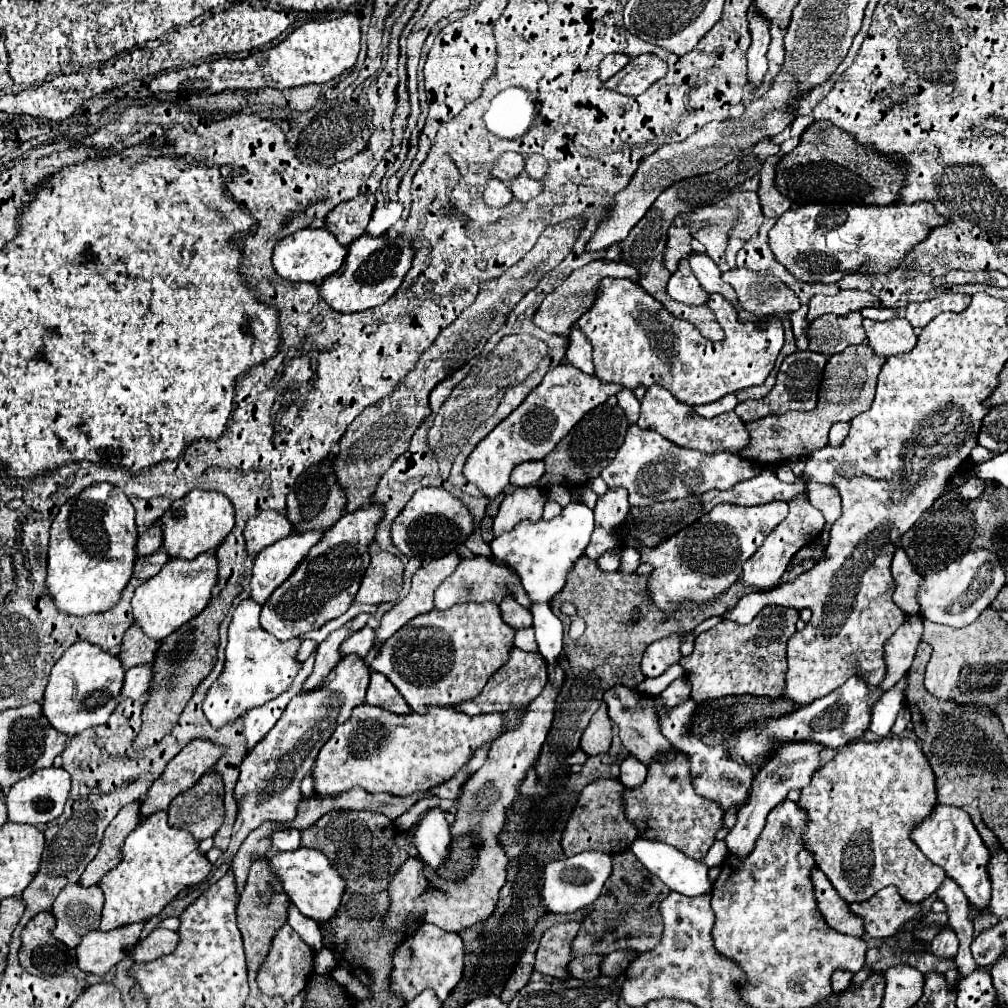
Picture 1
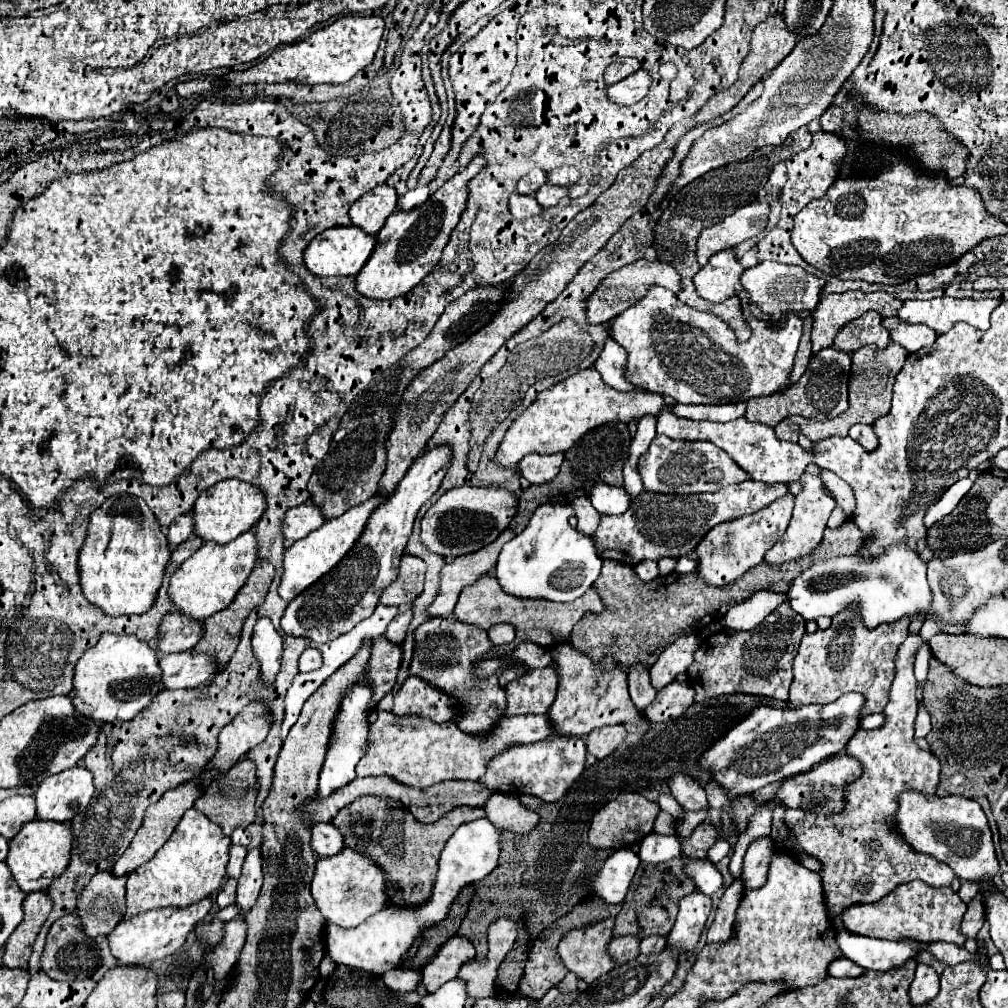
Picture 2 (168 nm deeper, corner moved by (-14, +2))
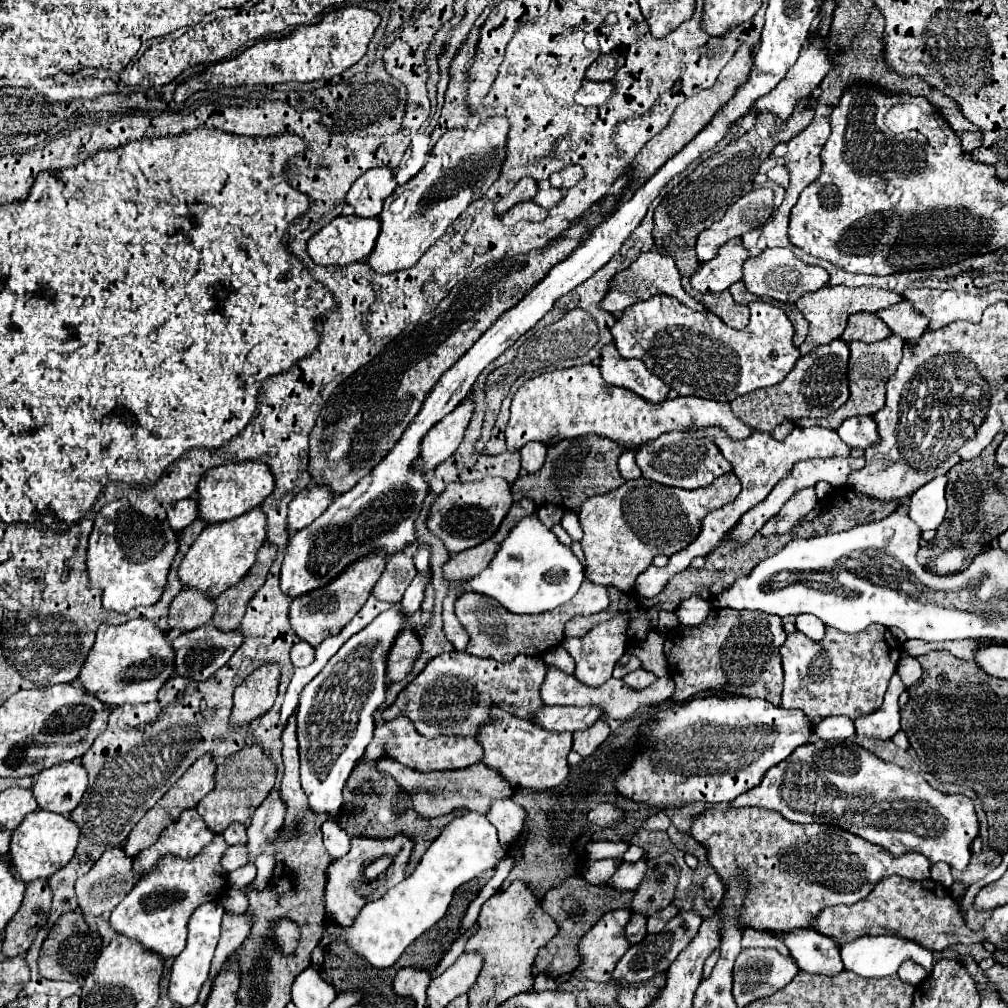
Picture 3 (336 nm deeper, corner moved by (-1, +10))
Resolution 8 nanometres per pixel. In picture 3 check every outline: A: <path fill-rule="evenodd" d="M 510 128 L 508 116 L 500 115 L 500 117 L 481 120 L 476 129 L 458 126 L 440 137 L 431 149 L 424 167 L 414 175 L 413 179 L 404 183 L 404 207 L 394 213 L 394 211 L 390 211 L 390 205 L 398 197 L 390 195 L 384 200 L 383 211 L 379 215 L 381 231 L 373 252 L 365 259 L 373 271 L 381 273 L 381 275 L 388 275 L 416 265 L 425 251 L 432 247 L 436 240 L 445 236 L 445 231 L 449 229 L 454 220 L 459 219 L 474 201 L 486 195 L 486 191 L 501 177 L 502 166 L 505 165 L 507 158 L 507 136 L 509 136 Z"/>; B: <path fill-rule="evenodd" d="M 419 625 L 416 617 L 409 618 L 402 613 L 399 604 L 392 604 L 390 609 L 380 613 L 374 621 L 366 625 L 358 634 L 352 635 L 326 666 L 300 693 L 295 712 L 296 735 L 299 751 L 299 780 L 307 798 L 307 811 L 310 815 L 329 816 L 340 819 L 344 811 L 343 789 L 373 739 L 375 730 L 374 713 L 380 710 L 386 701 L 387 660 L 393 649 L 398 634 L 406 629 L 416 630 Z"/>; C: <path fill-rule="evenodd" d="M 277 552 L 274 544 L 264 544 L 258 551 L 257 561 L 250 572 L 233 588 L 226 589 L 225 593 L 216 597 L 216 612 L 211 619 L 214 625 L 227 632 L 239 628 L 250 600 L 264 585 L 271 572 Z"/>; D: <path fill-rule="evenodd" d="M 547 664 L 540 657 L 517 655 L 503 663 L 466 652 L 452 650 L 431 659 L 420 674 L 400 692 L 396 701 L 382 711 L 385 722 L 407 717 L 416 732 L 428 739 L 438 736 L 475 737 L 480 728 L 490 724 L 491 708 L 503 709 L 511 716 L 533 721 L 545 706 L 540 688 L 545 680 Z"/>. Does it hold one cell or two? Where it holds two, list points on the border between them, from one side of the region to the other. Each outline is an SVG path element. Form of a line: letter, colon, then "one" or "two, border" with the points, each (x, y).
A: one
B: one
C: one
D: one

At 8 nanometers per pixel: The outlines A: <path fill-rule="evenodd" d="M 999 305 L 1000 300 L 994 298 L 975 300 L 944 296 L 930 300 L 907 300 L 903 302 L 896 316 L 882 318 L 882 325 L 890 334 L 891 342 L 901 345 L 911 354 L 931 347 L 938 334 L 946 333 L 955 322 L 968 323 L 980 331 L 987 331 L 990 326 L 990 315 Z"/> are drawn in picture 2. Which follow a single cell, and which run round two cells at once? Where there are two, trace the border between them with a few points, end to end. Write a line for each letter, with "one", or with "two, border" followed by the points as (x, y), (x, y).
A: two, border (895, 316), (904, 322), (927, 324), (938, 333)

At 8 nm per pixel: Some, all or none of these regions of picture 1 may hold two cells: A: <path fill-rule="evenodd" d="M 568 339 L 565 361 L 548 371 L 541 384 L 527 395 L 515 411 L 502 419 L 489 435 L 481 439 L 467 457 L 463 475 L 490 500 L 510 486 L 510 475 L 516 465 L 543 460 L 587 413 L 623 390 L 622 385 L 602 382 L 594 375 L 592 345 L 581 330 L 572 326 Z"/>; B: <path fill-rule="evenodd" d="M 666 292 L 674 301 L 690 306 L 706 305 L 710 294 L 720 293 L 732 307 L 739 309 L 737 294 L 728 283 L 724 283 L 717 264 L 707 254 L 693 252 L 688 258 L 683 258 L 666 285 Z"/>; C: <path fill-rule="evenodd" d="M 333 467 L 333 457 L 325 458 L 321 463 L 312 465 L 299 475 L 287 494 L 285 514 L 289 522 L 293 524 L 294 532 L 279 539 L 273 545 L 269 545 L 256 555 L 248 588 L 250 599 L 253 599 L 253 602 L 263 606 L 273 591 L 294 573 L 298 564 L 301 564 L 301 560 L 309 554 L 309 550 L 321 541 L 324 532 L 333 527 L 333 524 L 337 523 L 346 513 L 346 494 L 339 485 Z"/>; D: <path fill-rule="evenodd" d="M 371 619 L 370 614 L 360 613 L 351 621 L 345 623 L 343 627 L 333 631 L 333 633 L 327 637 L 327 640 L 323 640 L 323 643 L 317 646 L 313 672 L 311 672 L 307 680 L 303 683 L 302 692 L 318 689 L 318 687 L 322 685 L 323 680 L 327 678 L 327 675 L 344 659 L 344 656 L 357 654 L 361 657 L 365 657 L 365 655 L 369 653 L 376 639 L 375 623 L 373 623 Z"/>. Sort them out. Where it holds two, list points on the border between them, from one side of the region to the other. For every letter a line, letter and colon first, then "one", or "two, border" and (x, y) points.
A: two, border (565, 361), (587, 374), (593, 374)
B: two, border (689, 257), (689, 265), (696, 279), (710, 293)
C: two, border (294, 532), (311, 529), (319, 529), (323, 532)
D: two, border (370, 621), (351, 634), (340, 645), (339, 652), (343, 656)

